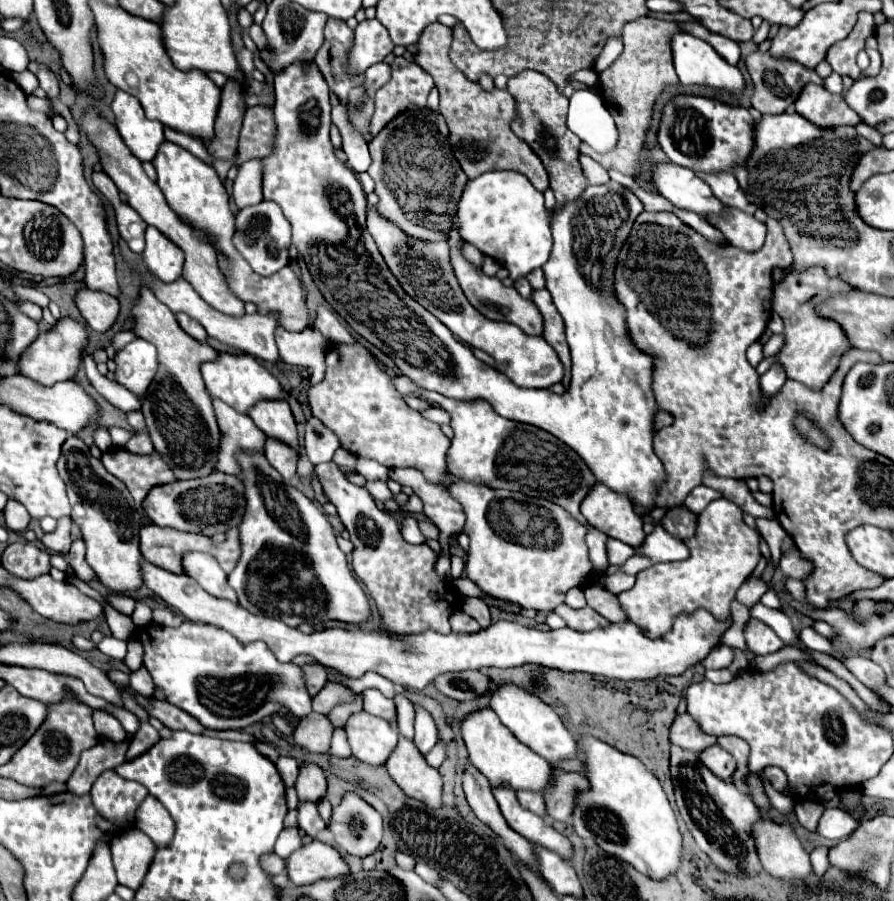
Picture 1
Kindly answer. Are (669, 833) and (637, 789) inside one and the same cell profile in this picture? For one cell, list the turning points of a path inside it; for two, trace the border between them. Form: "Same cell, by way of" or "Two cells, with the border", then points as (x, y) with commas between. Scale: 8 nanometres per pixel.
Same cell, by way of (645, 814)

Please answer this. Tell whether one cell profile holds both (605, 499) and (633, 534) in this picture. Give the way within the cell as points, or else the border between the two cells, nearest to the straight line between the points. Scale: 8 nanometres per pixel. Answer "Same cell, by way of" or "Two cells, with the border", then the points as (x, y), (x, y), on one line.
Same cell, by way of (611, 505)

